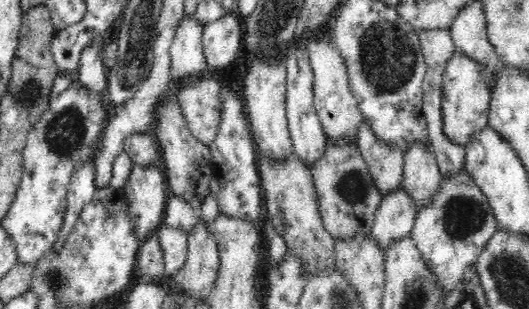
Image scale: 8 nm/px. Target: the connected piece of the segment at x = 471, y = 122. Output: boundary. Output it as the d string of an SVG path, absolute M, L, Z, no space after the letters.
M455 50L443 74L442 118L443 133L464 148L470 142L471 135L488 125L488 114L492 98L488 77L482 67L467 57L461 50Z

